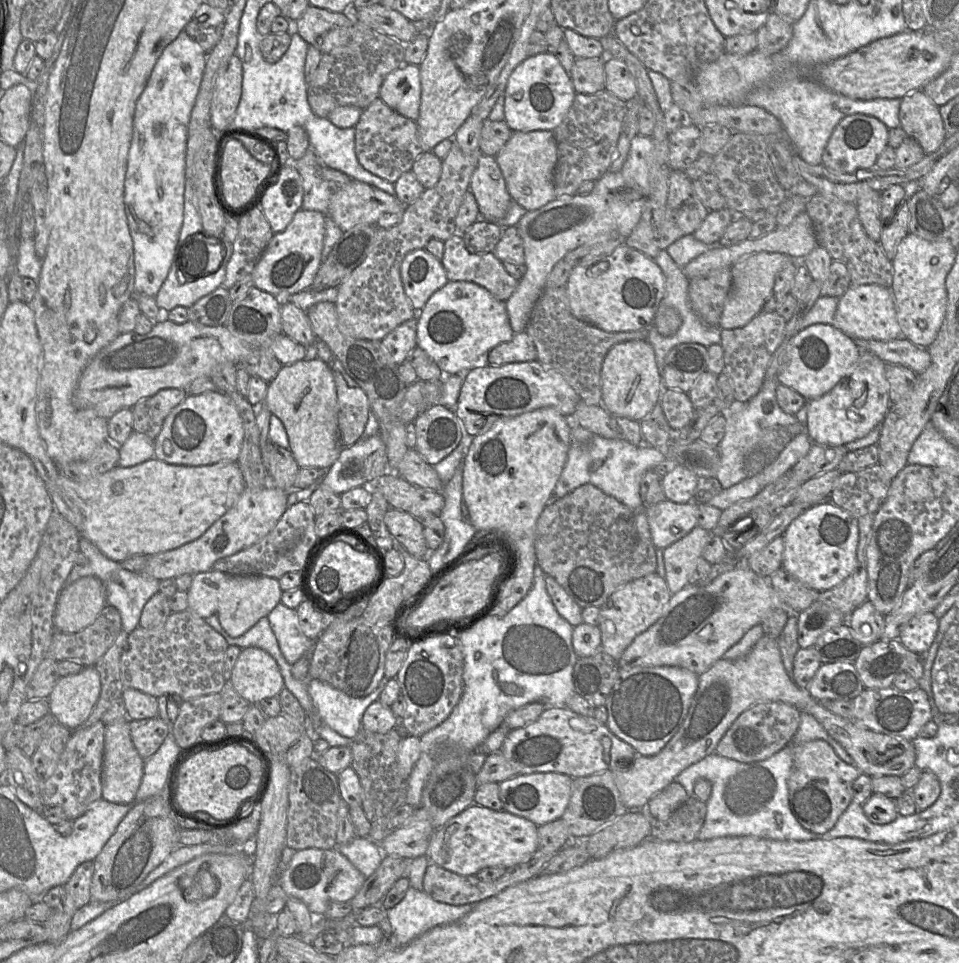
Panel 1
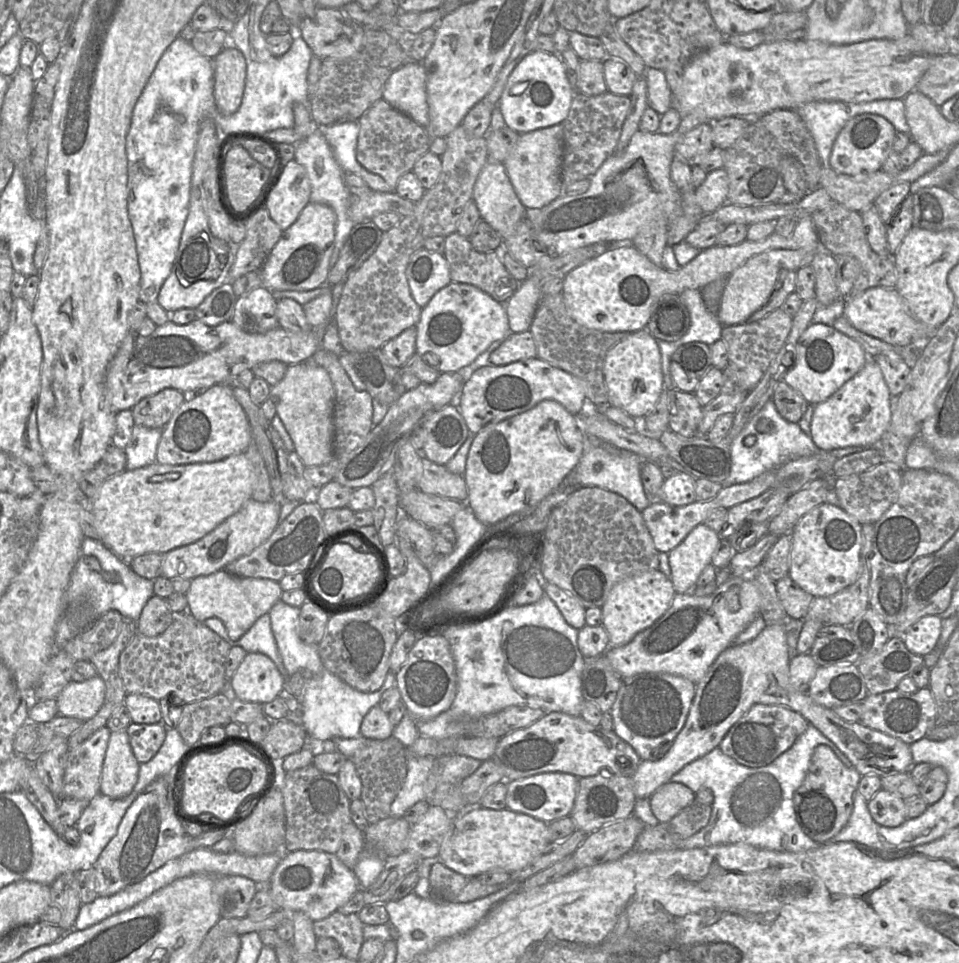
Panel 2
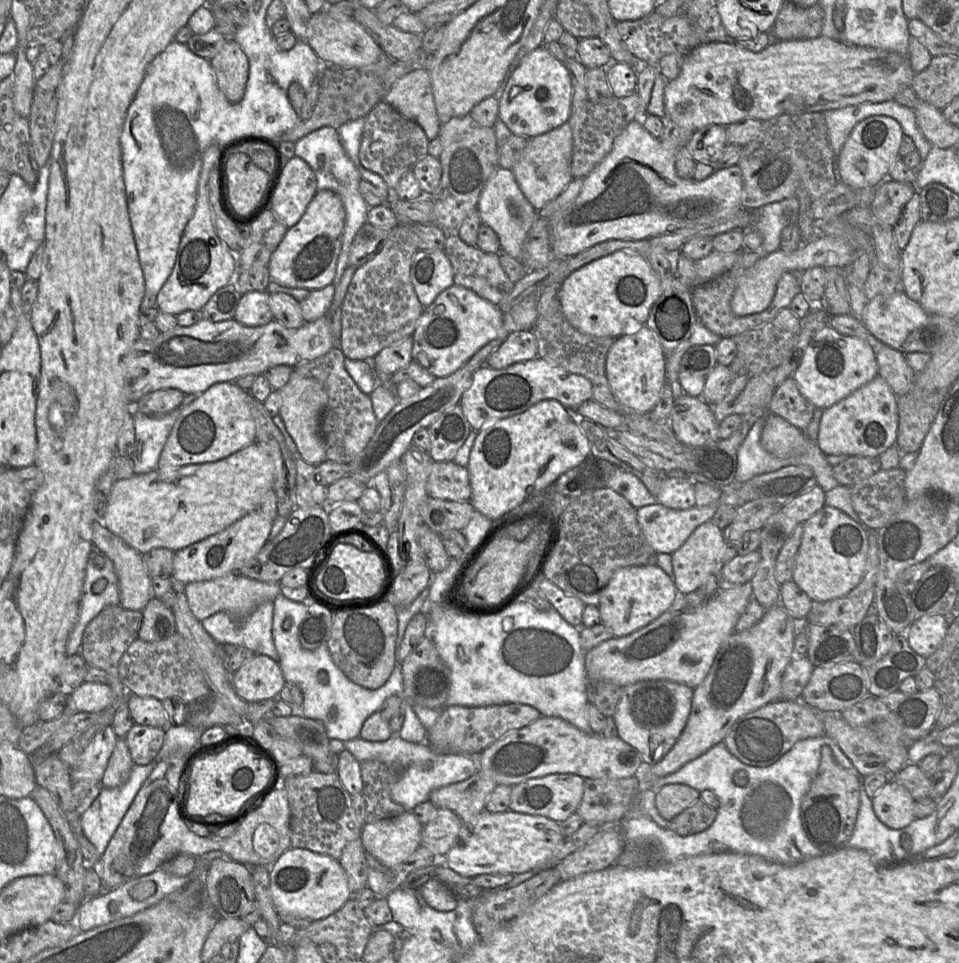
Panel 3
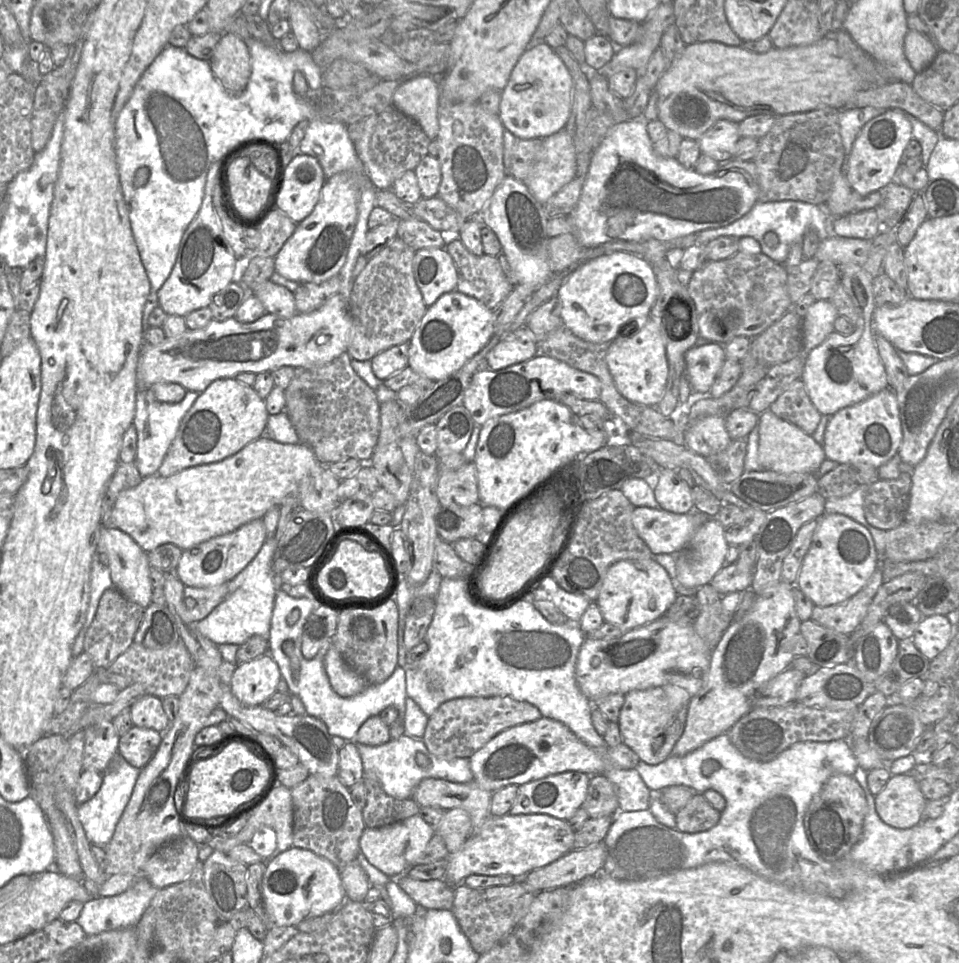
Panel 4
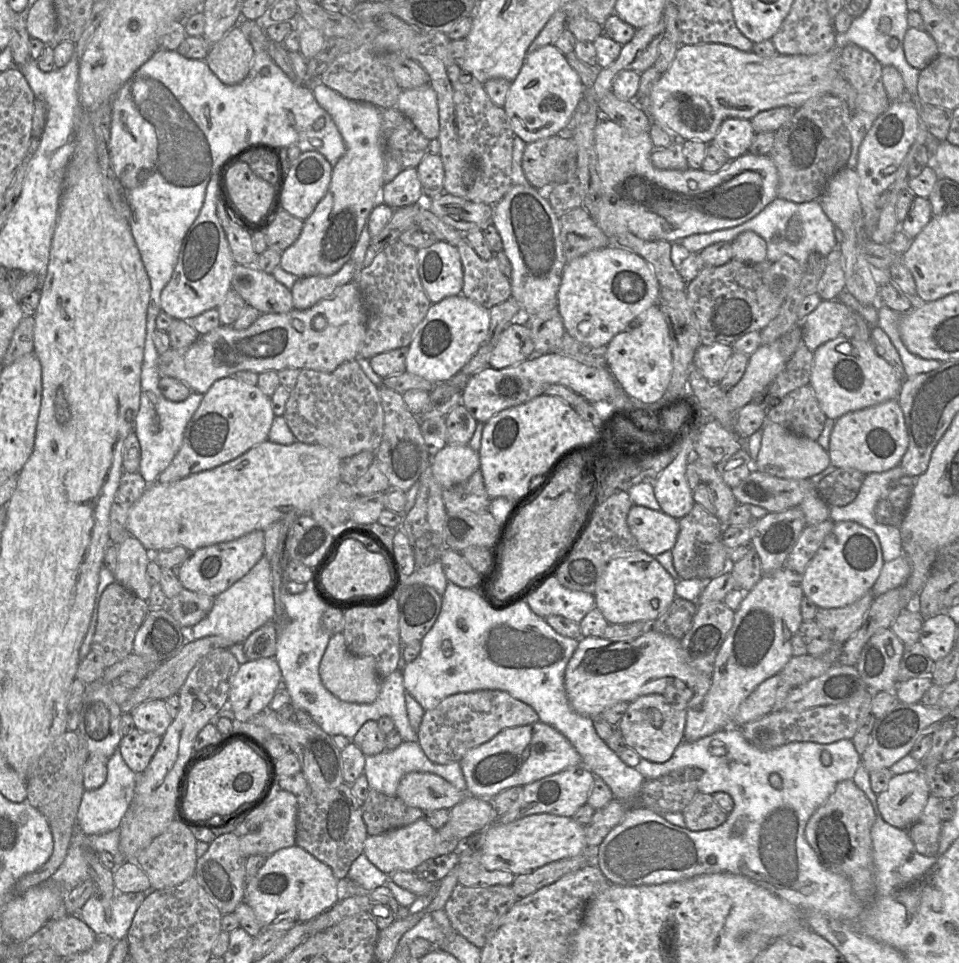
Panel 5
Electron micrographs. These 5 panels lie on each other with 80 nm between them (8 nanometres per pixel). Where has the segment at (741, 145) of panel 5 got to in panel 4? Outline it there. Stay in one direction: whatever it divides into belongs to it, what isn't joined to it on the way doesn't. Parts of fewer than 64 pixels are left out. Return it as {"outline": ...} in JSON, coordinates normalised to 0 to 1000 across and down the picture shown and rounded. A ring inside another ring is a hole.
{"outline":[[[760,125],[747,127],[727,145],[731,160],[751,170],[763,165],[767,148],[773,144],[770,129]]]}

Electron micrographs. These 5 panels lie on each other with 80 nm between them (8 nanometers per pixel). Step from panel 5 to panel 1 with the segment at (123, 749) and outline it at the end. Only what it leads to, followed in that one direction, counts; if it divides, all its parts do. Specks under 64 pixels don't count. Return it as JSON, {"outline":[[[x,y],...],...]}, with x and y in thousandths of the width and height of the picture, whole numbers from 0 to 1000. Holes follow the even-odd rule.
{"outline":[[[166,744],[136,749],[138,769],[150,789],[166,778],[176,760],[177,755]]]}

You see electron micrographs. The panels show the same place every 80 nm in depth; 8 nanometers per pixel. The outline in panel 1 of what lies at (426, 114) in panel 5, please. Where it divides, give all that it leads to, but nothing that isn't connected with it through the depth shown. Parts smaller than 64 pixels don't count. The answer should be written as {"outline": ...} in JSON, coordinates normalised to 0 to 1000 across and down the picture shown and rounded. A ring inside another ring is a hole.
{"outline":[[[421,66],[401,81],[395,101],[414,117],[434,126],[438,117],[438,67]]]}

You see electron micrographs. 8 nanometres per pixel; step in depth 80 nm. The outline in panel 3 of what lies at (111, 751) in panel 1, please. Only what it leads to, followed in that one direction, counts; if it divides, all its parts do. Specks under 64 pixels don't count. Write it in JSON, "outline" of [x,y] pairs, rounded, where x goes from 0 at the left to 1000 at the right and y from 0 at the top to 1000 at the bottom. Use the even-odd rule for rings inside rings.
{"outline":[[[123,766],[105,810],[105,816],[120,818],[128,815],[136,807],[140,792],[130,768]]]}

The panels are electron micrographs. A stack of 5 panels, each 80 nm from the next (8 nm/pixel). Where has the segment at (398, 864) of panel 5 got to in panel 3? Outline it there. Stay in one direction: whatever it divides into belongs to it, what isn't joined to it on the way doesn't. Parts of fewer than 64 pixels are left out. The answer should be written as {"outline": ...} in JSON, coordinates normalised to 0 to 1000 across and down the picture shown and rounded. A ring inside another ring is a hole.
{"outline":[[[425,842],[410,849],[381,855],[375,869],[381,884],[408,901],[439,879],[440,862],[441,857],[431,842]]]}

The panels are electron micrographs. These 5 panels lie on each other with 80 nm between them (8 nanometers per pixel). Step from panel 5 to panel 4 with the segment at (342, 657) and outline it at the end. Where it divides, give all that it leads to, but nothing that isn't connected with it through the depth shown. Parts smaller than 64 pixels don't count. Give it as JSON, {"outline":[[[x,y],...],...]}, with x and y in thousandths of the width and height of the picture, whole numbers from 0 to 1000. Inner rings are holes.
{"outline":[[[347,669],[338,682],[338,693],[345,713],[356,724],[368,724],[385,712],[384,707],[358,685]]]}

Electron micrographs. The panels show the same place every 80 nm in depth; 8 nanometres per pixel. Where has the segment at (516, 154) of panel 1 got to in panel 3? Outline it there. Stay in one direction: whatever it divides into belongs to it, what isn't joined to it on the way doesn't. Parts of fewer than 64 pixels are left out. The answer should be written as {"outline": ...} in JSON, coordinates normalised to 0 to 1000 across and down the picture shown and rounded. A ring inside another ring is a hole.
{"outline":[[[591,127],[572,137],[552,143],[533,178],[542,197],[558,218],[563,218],[583,204],[596,188],[596,155],[596,135]]]}

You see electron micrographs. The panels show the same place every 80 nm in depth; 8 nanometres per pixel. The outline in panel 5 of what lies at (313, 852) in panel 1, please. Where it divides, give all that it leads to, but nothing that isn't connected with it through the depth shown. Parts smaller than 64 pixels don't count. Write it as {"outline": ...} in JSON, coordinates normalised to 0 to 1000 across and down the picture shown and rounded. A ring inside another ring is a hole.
{"outline":[[[311,877],[294,881],[277,891],[277,895],[268,908],[257,916],[254,936],[263,943],[266,951],[272,962],[272,967],[300,967],[306,962],[325,955],[337,947],[341,946],[352,938],[352,913],[348,910],[346,902],[339,896],[335,895],[318,882]]]}

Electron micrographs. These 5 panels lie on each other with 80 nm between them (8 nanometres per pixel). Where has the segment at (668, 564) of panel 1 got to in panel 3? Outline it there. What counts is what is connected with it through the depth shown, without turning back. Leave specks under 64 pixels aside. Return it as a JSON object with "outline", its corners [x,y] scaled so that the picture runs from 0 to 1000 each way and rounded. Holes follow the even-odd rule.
{"outline":[[[741,541],[728,546],[713,565],[700,575],[705,612],[711,617],[717,617],[725,614],[739,597],[749,595],[755,566],[754,550]]]}

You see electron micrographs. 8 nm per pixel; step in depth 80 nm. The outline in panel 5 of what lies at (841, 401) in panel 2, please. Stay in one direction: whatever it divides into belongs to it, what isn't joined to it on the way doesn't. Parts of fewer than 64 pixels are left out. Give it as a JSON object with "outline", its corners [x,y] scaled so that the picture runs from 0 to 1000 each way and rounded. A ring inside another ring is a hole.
{"outline":[[[935,414],[880,430],[871,436],[863,472],[872,486],[889,486],[902,492],[924,490],[937,484],[948,462],[941,425]]]}

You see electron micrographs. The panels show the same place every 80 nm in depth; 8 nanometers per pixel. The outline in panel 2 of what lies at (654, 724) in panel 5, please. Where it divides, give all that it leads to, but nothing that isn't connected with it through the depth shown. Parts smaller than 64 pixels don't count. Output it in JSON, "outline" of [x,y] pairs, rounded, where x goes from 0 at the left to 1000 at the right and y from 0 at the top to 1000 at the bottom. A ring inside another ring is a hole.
{"outline":[[[669,699],[649,704],[636,737],[639,759],[658,774],[668,789],[683,790],[690,787],[713,755],[725,714],[724,708],[697,699]]]}

